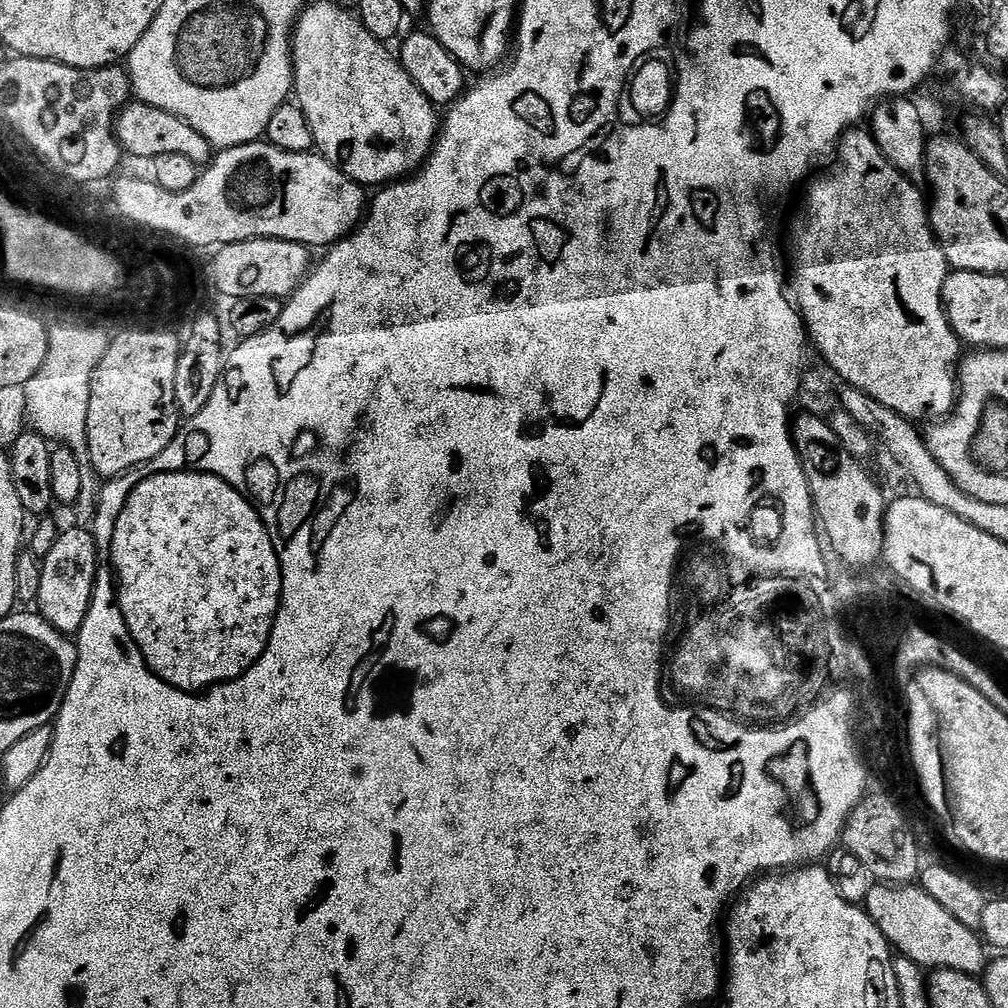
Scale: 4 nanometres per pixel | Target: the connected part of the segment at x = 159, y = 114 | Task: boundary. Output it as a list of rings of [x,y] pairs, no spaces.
[[[129,102],[120,109],[116,118],[116,140],[121,149],[144,162],[151,162],[162,154],[183,154],[197,166],[204,166],[211,161],[214,149],[194,126],[187,124],[182,118],[170,114],[166,110],[158,110],[158,106],[150,106],[139,102]]]

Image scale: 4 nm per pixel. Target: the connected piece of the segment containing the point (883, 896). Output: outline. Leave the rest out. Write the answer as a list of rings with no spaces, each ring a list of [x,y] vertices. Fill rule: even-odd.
[[[887,882],[873,883],[866,911],[893,949],[919,968],[949,968],[967,976],[979,977],[989,963],[990,956],[984,953],[985,941],[978,935],[977,929],[962,926],[962,922],[958,922],[950,910],[934,902],[924,888],[912,884],[893,886]]]

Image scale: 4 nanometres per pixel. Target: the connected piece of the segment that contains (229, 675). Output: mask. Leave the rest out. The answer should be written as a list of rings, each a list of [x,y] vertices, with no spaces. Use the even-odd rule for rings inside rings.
[[[196,464],[167,468],[165,472],[157,470],[153,476],[140,476],[140,480],[132,484],[132,492],[124,496],[120,509],[122,512],[116,512],[116,520],[112,520],[108,560],[98,560],[98,564],[108,564],[108,580],[112,580],[112,604],[116,604],[120,620],[124,620],[124,632],[128,632],[128,640],[132,640],[132,648],[136,648],[136,656],[140,656],[144,672],[148,672],[152,680],[166,680],[172,686],[180,686],[196,694],[220,694],[221,690],[239,685],[258,669],[272,648],[284,606],[284,562],[280,548],[276,548],[276,536],[272,536],[272,528],[268,528],[268,516],[264,516],[264,510],[252,496],[248,496],[248,492],[244,492],[244,488],[240,488],[240,484],[232,484],[228,476],[220,476],[220,472],[212,472],[210,468],[196,468]]]

